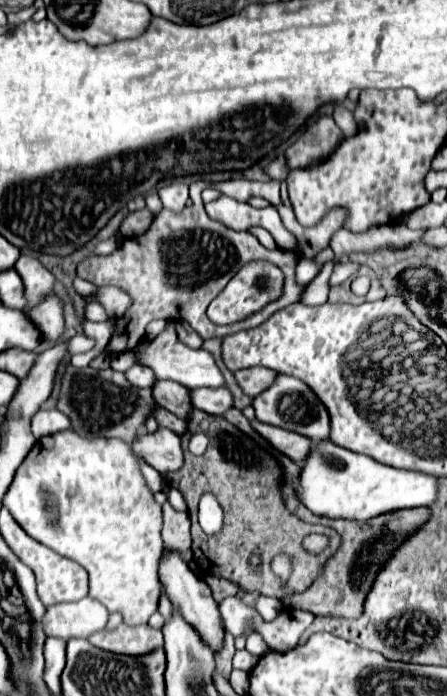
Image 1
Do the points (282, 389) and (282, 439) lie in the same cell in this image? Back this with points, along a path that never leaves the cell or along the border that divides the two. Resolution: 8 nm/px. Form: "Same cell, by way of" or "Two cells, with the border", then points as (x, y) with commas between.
Two cells, with the border (255, 419), (264, 424), (271, 424), (278, 428), (284, 428), (284, 430), (290, 430), (290, 432), (303, 434), (316, 442)

